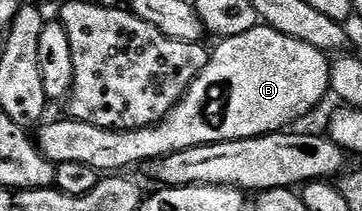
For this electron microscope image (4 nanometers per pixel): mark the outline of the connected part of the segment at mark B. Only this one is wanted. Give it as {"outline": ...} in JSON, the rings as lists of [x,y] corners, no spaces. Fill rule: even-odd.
{"outline":[[[264,25],[253,27],[247,33],[239,33],[230,39],[221,39],[218,44],[217,48],[212,48],[207,65],[201,70],[199,77],[195,77],[173,112],[160,123],[134,131],[115,131],[111,127],[100,127],[62,117],[54,123],[46,122],[37,132],[42,131],[38,134],[36,132],[35,142],[38,149],[55,164],[80,161],[82,165],[91,165],[91,169],[102,173],[121,173],[126,170],[124,167],[133,167],[136,163],[145,165],[183,149],[284,132],[288,123],[293,123],[296,119],[303,118],[308,111],[315,110],[324,101],[325,95],[330,94],[331,59],[326,52],[315,49],[315,45],[295,41],[295,37],[287,37]]]}

